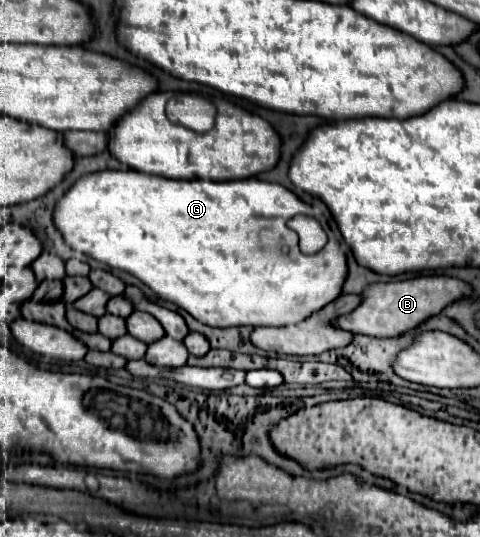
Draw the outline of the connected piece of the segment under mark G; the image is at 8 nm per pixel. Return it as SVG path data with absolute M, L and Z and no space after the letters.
M102 170L102 172L80 176L72 184L72 188L58 198L58 202L54 206L52 222L58 228L58 232L62 234L64 242L76 254L90 256L90 258L94 258L96 262L100 262L100 264L104 264L108 268L124 270L124 272L136 276L154 294L158 294L162 300L180 306L182 310L186 310L188 314L192 314L202 324L218 326L218 328L228 328L228 326L286 326L286 324L302 322L312 312L320 310L322 306L326 306L328 302L332 302L340 294L344 278L346 278L346 256L344 256L344 252L342 252L336 236L330 232L330 240L328 240L328 244L320 252L316 252L316 254L302 254L300 248L298 248L296 232L286 226L286 222L292 216L296 216L296 214L310 214L310 216L318 216L320 220L324 220L312 206L304 204L296 194L292 194L284 186L272 184L272 182L264 182L264 180L258 180L258 178L228 180L228 182L168 180L168 178L162 178L162 176L150 176L150 174L142 174L142 172L136 172L136 170Z

